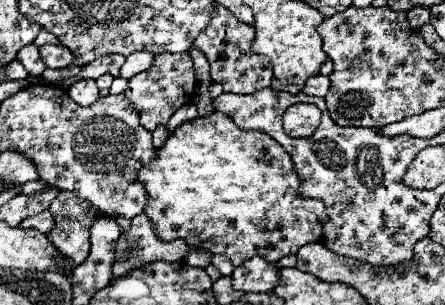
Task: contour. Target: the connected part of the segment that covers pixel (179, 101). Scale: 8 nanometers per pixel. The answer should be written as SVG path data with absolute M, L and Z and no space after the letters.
M163 53L155 55L155 63L149 71L143 71L129 79L129 85L125 89L127 99L139 109L141 113L141 125L149 131L153 131L157 125L165 125L169 117L185 103L189 103L195 97L197 85L193 75L193 61L189 53Z

